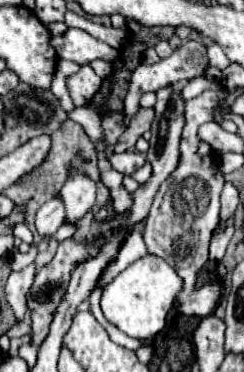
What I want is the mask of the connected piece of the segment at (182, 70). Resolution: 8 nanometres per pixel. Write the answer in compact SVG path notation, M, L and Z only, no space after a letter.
M187 41L187 43L183 43L179 49L173 51L173 55L169 55L167 59L161 59L159 63L153 63L153 65L141 63L141 65L133 71L131 87L129 87L129 93L127 93L127 97L125 97L125 109L123 109L125 125L127 125L129 119L137 113L137 109L139 109L139 97L141 97L145 91L157 91L157 89L161 89L161 87L173 85L173 83L183 81L183 79L201 77L201 75L205 75L205 69L207 69L207 67L209 67L207 49L205 49L205 45L199 43L199 41Z

